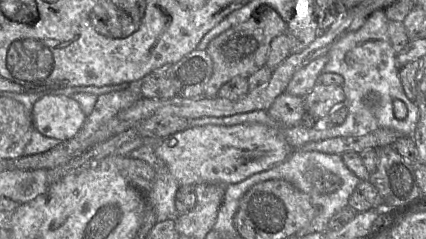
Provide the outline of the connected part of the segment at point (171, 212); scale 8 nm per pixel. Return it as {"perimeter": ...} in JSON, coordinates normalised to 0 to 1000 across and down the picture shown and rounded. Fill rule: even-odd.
{"perimeter":[[[336,598],[303,653],[343,678],[364,711],[352,845],[364,879],[369,929],[413,921],[420,900],[411,866],[411,816],[420,770],[392,690],[366,649],[364,619]]]}

